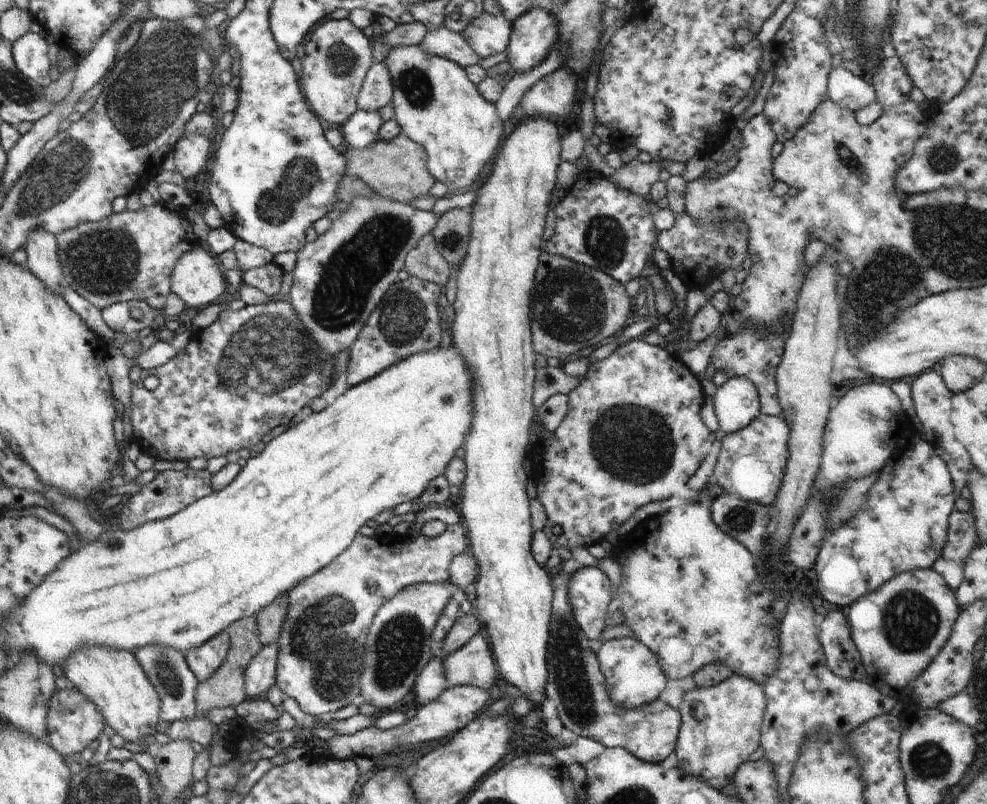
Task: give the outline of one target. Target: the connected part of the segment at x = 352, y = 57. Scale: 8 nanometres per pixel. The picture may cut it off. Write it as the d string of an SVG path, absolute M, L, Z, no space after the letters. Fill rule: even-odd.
M331 19L328 22L324 22L324 24L320 24L316 30L314 30L314 34L310 39L310 34L308 34L308 40L304 42L304 47L301 47L301 59L302 59L302 76L300 76L300 80L302 80L302 86L304 86L304 96L310 102L310 106L312 106L312 110L314 112L318 112L319 118L324 118L330 122L330 124L338 124L341 128L349 119L354 112L357 112L357 99L360 95L360 90L362 89L366 74L368 70L374 65L375 59L373 58L373 47L370 45L369 39L363 34L361 30L361 26L357 24L352 24L349 19Z

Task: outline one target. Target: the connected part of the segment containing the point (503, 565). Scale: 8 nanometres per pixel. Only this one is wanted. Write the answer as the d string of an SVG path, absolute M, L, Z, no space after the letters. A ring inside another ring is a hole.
M535 117L532 119L525 119L524 121L521 121L518 126L516 126L516 129L512 132L512 134L510 134L510 136L508 136L508 138L506 138L506 140L504 140L504 142L502 142L502 145L499 147L499 150L496 152L495 154L495 158L492 161L491 165L489 166L488 170L485 172L485 175L482 177L482 180L479 182L477 187L477 200L474 203L474 210L472 210L471 216L472 216L472 225L471 225L471 234L470 234L470 241L469 241L469 246L468 246L468 251L465 257L465 260L459 265L460 266L460 270L458 270L458 280L456 280L457 284L458 284L458 292L456 292L456 295L453 299L453 301L451 301L452 305L454 306L454 312L456 313L456 316L454 316L454 322L452 322L452 326L451 326L451 331L452 331L452 345L456 348L456 351L460 354L460 357L463 357L463 362L467 365L467 370L469 373L469 376L472 377L472 380L474 380L473 382L473 418L471 421L471 427L468 430L467 436L465 437L464 443L463 443L463 448L464 448L464 461L465 461L465 466L466 466L466 477L464 480L464 483L462 484L461 492L460 492L460 496L462 497L462 525L464 526L464 528L466 529L467 532L467 538L468 538L468 552L470 554L472 554L473 558L475 559L475 562L477 563L478 566L478 577L477 580L475 581L472 590L474 591L474 593L476 594L476 600L478 601L478 607L477 610L478 614L476 615L476 618L481 622L482 626L485 627L485 629L488 631L488 636L490 636L490 640L491 640L491 644L492 644L492 651L493 654L495 656L495 664L497 667L497 670L500 672L500 674L502 675L502 682L509 684L511 686L514 686L514 688L518 688L518 690L520 690L520 692L522 692L522 694L524 694L525 698L528 699L528 702L532 703L533 708L531 709L531 714L533 713L533 710L535 709L535 707L539 707L541 708L542 706L542 702L544 702L544 700L546 700L546 695L544 695L544 688L546 688L546 680L548 680L548 663L547 663L547 646L548 646L548 639L550 638L550 630L548 630L548 628L550 628L550 619L552 618L552 616L550 616L550 614L552 614L552 596L553 596L553 590L552 590L552 586L550 585L550 576L548 576L548 572L546 572L546 570L544 570L544 568L542 568L542 566L539 566L537 564L537 561L533 558L532 552L531 552L531 543L532 543L532 536L533 536L533 529L531 528L531 516L530 516L530 510L529 510L529 498L528 498L528 494L527 494L527 480L530 478L529 476L527 476L525 474L524 468L523 468L523 463L524 460L526 458L526 446L529 444L529 441L533 438L533 420L535 418L535 409L532 403L532 398L533 398L533 385L534 385L534 380L535 380L535 373L537 372L537 370L535 369L535 362L536 362L536 354L534 353L533 347L532 347L532 340L531 340L531 327L530 325L530 316L529 316L529 305L530 305L530 300L531 300L531 293L532 293L532 286L535 284L534 281L534 274L536 274L537 272L537 267L539 264L539 257L540 254L542 253L541 250L541 244L542 244L542 237L543 237L543 233L544 233L544 228L546 225L546 216L548 213L548 210L550 208L549 206L549 202L550 202L550 198L551 198L551 194L553 193L554 187L556 186L556 178L558 178L557 176L557 172L558 172L558 167L559 164L561 163L561 158L560 158L560 153L561 153L561 144L560 144L560 139L562 136L560 136L560 134L558 134L558 130L557 130L557 126L555 125L554 122L550 122L547 118L540 118L540 117Z

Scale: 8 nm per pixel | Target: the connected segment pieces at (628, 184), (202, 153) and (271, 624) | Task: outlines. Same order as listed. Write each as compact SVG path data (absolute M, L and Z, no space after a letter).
M633 159L629 163L624 163L624 166L616 170L611 177L616 185L647 198L652 184L660 181L660 170L661 167L657 161L643 163L638 159Z
M184 134L172 151L176 171L184 179L193 180L204 170L212 151L210 141L204 136Z
M281 595L272 604L257 613L257 634L261 647L274 645L280 639L288 604L287 596Z

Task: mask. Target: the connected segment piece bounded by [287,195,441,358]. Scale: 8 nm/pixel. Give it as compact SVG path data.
M355 195L348 204L350 208L344 212L326 214L332 220L330 230L319 235L314 242L307 243L295 254L297 262L293 271L292 288L287 297L295 316L306 326L308 336L315 343L320 357L336 358L340 352L352 347L370 314L404 275L408 252L416 248L420 240L436 227L441 216L380 195Z

